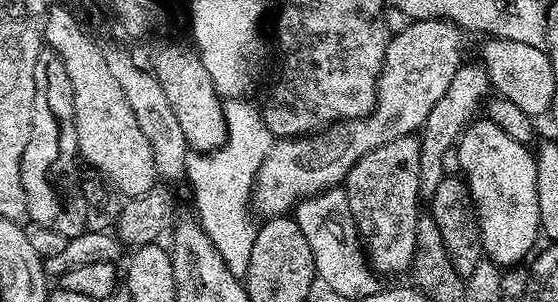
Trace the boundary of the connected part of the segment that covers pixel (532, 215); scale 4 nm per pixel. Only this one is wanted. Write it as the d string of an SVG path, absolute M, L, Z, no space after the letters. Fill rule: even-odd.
M476 119L461 133L458 152L460 173L468 182L472 202L476 205L485 258L499 267L521 264L524 256L529 252L528 257L537 248L536 240L542 237L533 150L510 139L493 121Z

